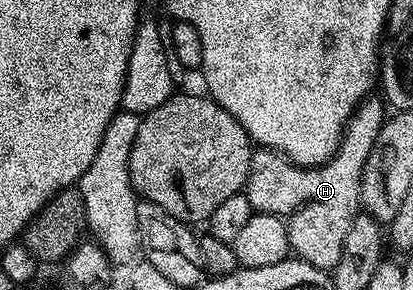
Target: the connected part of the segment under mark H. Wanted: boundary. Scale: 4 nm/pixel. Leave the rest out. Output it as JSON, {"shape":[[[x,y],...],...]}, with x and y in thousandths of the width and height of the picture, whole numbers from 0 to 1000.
{"shape":[[[889,334],[867,359],[857,379],[857,400],[838,431],[828,486],[818,500],[818,524],[792,562],[780,562],[770,576],[719,576],[690,534],[651,514],[617,517],[605,538],[605,579],[591,669],[608,717],[617,731],[678,755],[697,790],[705,869],[758,921],[804,928],[818,910],[823,872],[833,859],[833,814],[843,803],[843,776],[852,776],[857,745],[869,738],[872,638],[877,634],[881,569],[891,555],[891,528],[901,528],[901,514],[910,500],[910,472],[939,397],[927,345],[906,338]]]}

